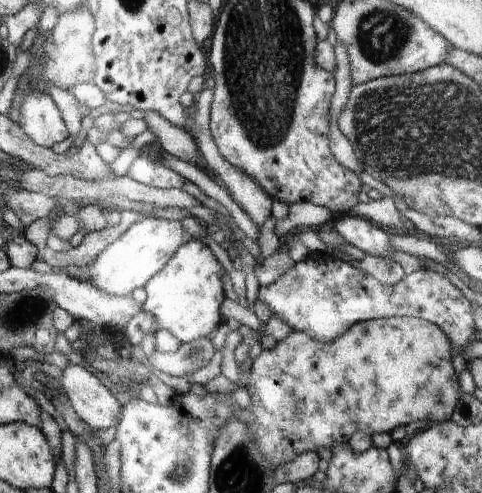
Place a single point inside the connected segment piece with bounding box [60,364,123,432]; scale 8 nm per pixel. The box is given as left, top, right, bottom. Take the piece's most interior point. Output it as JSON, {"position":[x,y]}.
{"position":[93,403]}

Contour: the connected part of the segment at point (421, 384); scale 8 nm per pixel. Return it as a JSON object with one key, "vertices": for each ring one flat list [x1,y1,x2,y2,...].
{"vertices":[[385,317,382,319,373,319,365,322,354,324,345,334,331,342,323,342,311,338,306,332,294,331,288,334,286,338,277,342,274,348,263,350,263,352,254,360,252,369,247,374,248,382,246,388,252,399,250,414,256,418,250,420,249,438,255,443,260,450,263,458,276,469,278,466,288,462,293,462,298,456,305,453,317,453,319,448,330,448,331,450,345,444,357,431,361,434,372,437,375,434,391,433,397,426,406,427,414,422,426,422,427,427,434,423,444,423,451,420,451,415,456,407,456,400,462,392,459,386,459,379,453,368,452,358,454,352,451,343,446,334,432,322,420,318,403,318,403,317]]}

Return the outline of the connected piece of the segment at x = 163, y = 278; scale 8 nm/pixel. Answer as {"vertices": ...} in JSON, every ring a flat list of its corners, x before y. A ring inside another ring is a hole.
{"vertices":[[190,239,178,248,174,257,143,287,146,300,143,311,150,312,160,329,168,330,179,343,210,337,221,324,220,306,225,294,223,266,201,239]]}

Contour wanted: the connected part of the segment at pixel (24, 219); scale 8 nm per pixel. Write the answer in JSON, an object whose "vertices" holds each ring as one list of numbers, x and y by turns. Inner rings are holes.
{"vertices":[[13,190,7,194,7,206,20,219,24,228,39,219,48,219,56,208,56,200,41,193]]}

